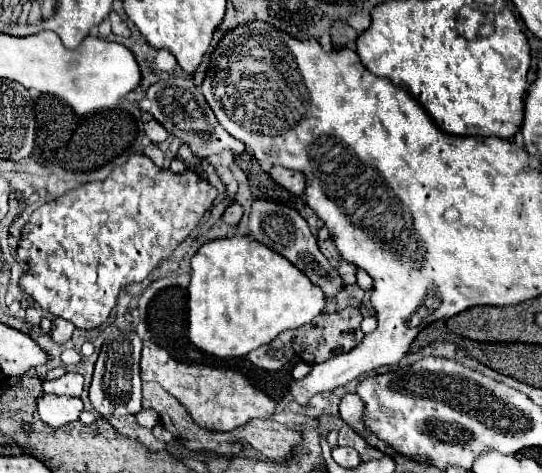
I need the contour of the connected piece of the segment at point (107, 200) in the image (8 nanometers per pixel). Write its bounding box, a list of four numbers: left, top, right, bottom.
[18,153,216,331]

